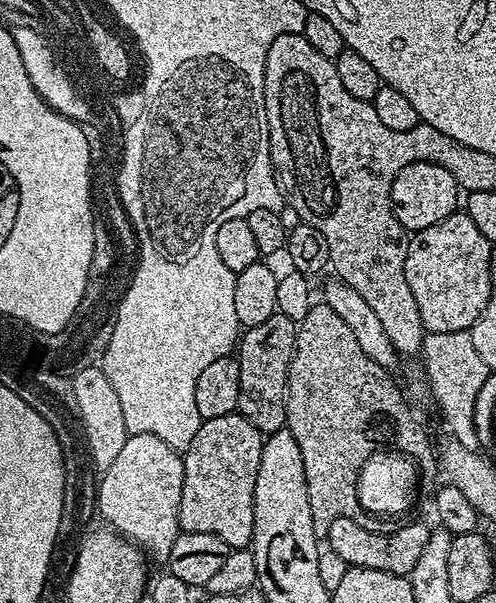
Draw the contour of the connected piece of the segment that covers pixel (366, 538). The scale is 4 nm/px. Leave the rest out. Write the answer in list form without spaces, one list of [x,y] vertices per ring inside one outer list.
[[[345,518],[334,520],[334,524],[330,524],[326,545],[334,548],[334,552],[338,552],[338,556],[342,556],[342,560],[346,560],[348,566],[374,568],[378,572],[390,572],[401,576],[411,575],[414,564],[418,564],[418,560],[422,557],[422,550],[428,543],[430,526],[424,522],[412,522],[409,526],[390,530],[369,532],[367,528],[354,524],[354,520]]]

